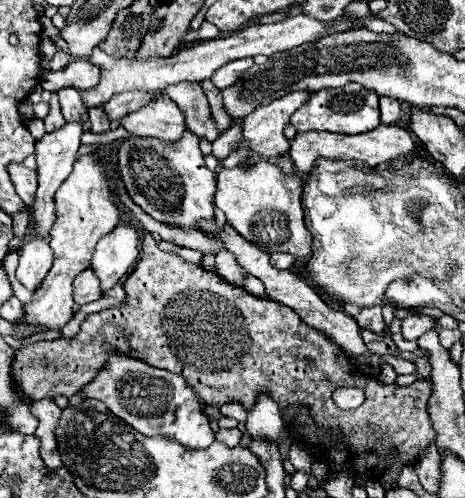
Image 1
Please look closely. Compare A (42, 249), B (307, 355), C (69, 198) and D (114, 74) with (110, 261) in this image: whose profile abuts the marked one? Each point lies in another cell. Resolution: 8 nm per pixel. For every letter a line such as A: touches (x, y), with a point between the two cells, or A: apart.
A: apart
B: touches (136, 260)
C: touches (98, 241)
D: apart

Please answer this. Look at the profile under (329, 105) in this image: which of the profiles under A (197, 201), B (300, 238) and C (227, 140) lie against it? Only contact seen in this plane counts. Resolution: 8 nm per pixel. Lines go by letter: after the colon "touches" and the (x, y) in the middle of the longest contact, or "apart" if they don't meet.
A: apart
B: apart
C: apart

